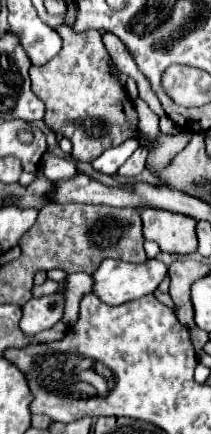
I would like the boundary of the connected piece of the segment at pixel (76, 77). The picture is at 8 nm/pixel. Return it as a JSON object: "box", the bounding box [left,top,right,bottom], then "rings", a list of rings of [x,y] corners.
{"box":[30,25,146,163],"rings":[[[60,25],[56,31],[64,41],[62,51],[46,65],[30,69],[32,91],[46,105],[44,123],[54,133],[70,139],[76,161],[82,163],[92,163],[106,149],[124,143],[132,135],[140,137],[140,143],[146,145],[138,131],[134,105],[110,73],[110,57],[104,49],[102,35],[96,29],[76,33],[68,25]]]}

